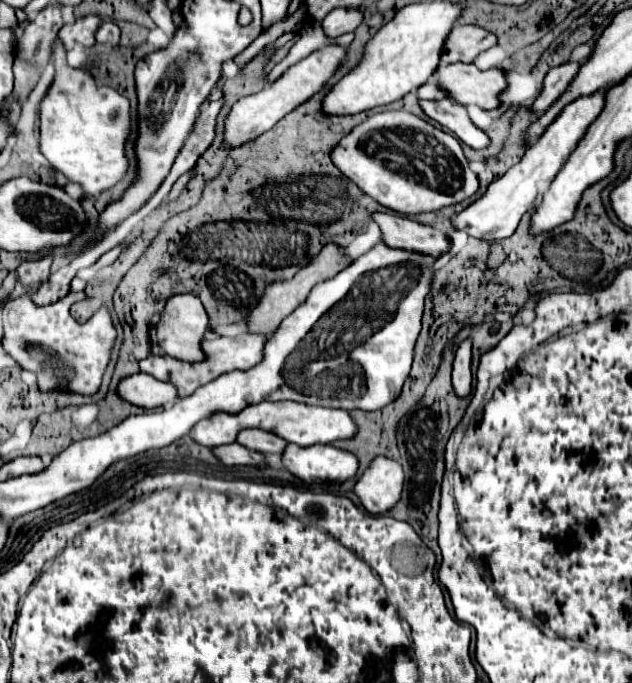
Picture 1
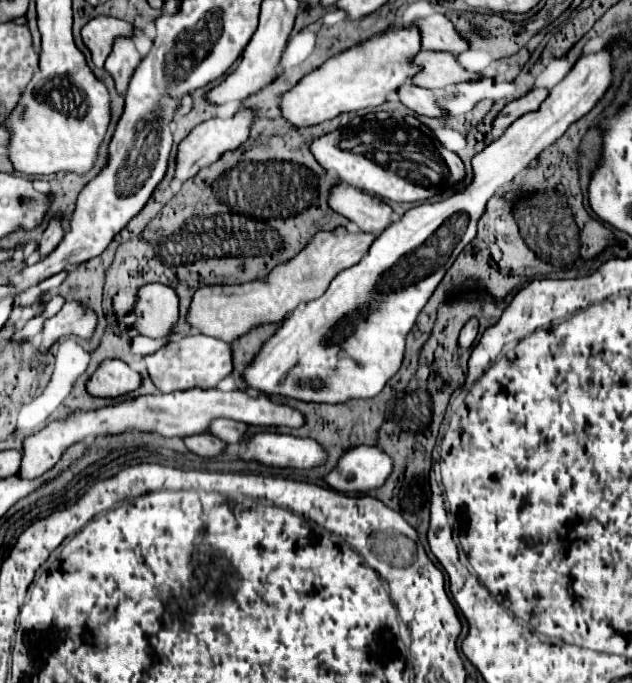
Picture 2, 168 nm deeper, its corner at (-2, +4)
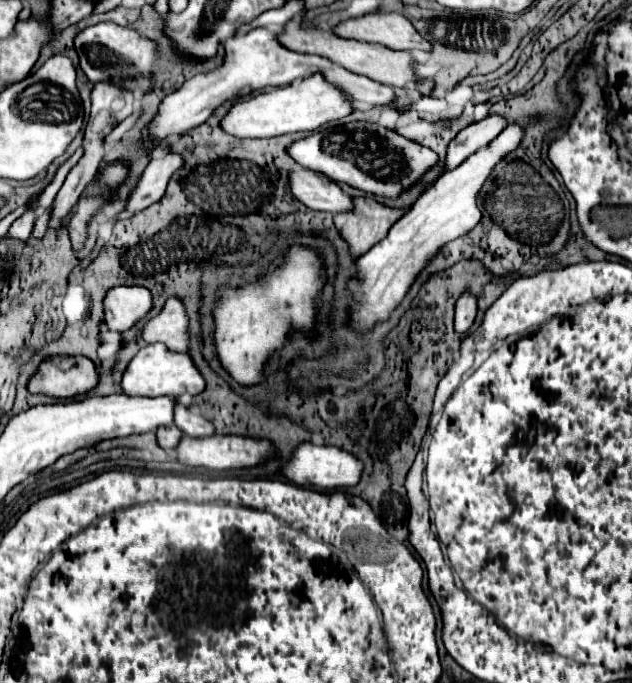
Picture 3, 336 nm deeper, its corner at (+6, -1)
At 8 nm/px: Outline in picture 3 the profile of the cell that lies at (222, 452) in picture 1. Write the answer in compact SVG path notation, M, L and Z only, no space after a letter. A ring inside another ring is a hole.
M171 426L171 428L159 428L157 430L157 442L167 452L175 450L181 438L183 438L183 432L179 432L179 428L175 428L175 426Z

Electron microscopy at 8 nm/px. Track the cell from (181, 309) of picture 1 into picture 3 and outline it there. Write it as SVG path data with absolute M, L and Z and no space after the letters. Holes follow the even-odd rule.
M117 286L105 298L105 324L109 330L127 332L153 308L153 294L143 286Z

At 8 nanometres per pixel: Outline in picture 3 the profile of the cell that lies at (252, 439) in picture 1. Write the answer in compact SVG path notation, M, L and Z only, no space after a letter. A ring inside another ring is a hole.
M177 404L175 408L175 426L191 438L205 438L215 434L215 426L207 418L203 418L195 410L185 408L183 404Z

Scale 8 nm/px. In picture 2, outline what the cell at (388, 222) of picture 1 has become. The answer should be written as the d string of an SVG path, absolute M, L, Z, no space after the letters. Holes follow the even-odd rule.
M337 183L329 189L329 207L347 217L361 231L375 235L387 229L391 217L391 207L387 203L347 183Z

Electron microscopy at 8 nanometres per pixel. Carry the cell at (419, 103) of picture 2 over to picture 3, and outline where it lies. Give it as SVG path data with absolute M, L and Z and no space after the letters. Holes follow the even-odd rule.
M255 28L255 30L247 32L245 36L233 36L225 42L225 64L221 68L207 72L207 74L197 74L195 78L187 80L177 92L169 94L161 102L157 120L145 130L145 134L149 138L157 138L157 140L167 138L167 136L173 138L173 136L185 134L185 130L191 130L191 128L203 124L225 102L233 102L255 90L265 88L265 86L277 88L277 86L291 84L295 78L303 78L313 72L325 74L327 80L331 80L333 84L343 88L355 102L363 102L367 106L391 106L395 100L395 90L391 86L369 80L367 76L357 76L353 72L347 72L345 68L333 64L327 58L293 52L279 42L279 36L275 32L271 32L267 28Z

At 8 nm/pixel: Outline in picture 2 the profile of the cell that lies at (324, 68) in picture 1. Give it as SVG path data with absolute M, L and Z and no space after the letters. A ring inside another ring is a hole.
M239 111L235 117L229 117L229 119L209 119L201 125L197 125L181 143L179 143L179 149L177 149L177 159L175 159L175 177L173 181L177 183L183 183L187 179L191 179L201 167L207 167L211 163L215 163L225 151L231 151L233 147L239 147L241 143L247 141L247 135L249 135L249 123L253 119L255 111Z

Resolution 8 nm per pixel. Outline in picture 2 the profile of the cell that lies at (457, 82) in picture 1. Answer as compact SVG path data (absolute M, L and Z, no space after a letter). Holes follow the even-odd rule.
M419 51L419 53L413 57L413 65L419 65L421 71L411 77L411 83L417 85L417 87L425 87L425 89L445 89L447 85L457 85L457 83L463 83L463 81L479 79L477 73L471 73L471 71L463 69L463 67L455 61L455 55L443 53L443 51Z

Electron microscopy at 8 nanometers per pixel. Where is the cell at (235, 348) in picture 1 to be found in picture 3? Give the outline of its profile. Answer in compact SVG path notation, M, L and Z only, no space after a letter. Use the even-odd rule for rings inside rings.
M147 344L143 346L137 356L129 362L123 372L121 386L127 396L197 396L205 388L205 378L195 366L193 358L187 352L169 350L165 344Z

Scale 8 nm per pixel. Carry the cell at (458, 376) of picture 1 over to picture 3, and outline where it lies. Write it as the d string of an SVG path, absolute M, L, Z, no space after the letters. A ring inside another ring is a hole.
M463 294L457 300L457 308L455 308L455 332L463 334L471 328L471 324L475 322L475 314L477 314L477 300L471 294Z

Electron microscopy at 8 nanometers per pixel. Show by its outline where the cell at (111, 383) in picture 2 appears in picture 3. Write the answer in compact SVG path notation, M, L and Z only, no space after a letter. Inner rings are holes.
M73 356L73 358L51 358L39 366L39 374L35 374L29 382L31 392L41 392L55 398L73 398L87 394L99 384L99 372L97 366L85 358L85 356Z

